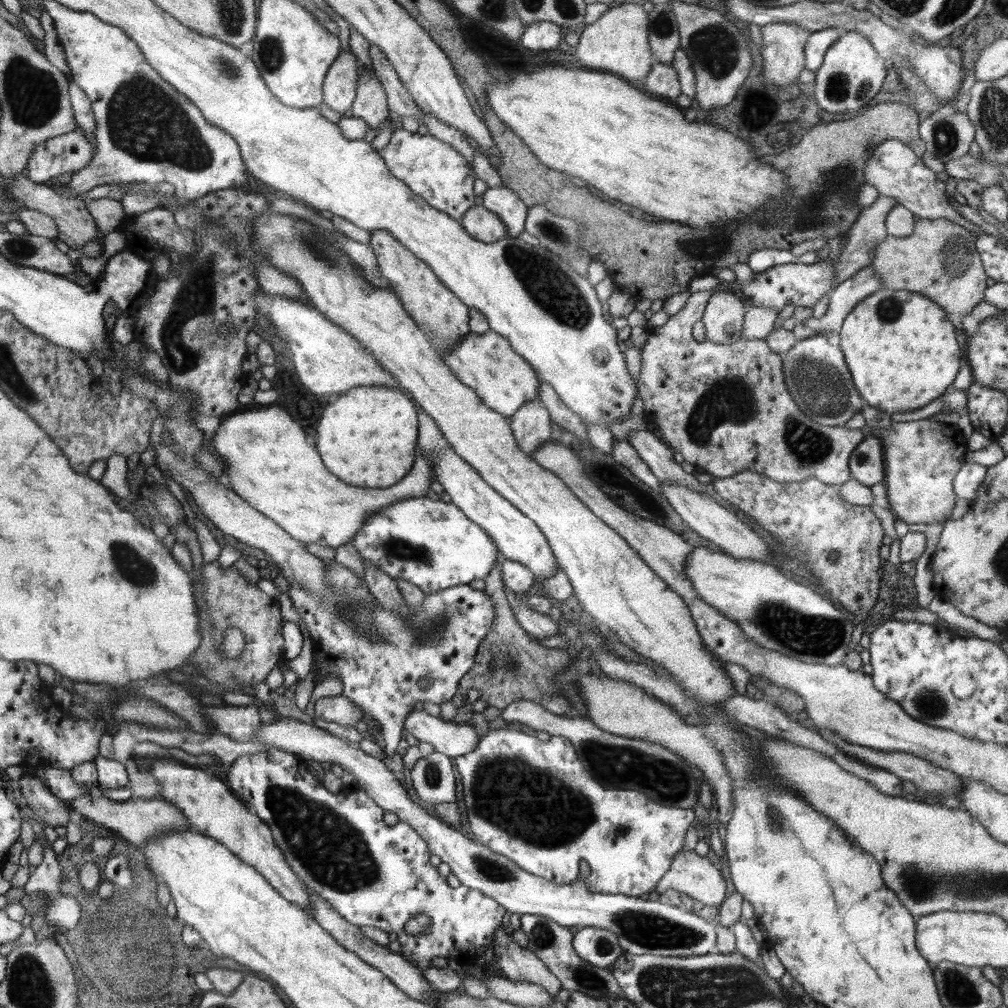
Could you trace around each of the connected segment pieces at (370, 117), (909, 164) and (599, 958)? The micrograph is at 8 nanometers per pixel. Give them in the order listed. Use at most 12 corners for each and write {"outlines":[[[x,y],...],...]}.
{"outlines":[[[374,68],[358,77],[350,112],[376,130],[388,98]],[[899,140],[878,144],[866,184],[920,218],[982,228],[946,197],[946,184]],[[583,927],[574,934],[576,954],[608,969],[624,954],[610,929]]]}

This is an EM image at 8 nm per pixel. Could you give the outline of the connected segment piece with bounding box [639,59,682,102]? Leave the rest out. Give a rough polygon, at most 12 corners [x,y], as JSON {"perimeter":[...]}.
{"perimeter":[[653,60],[643,90],[664,100],[680,96],[678,72]]}

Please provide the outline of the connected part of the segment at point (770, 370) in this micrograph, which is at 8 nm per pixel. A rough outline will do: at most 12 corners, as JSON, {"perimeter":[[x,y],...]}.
{"perimeter":[[649,327],[637,390],[697,473],[850,479],[866,429],[818,424],[765,339]]}

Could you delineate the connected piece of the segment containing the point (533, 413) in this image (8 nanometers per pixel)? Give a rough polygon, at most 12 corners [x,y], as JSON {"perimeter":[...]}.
{"perimeter":[[539,400],[524,404],[509,423],[528,456],[551,434],[551,418]]}

